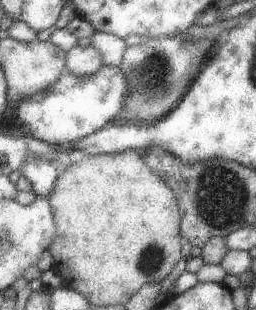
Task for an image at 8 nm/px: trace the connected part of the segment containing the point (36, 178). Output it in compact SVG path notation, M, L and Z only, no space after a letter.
M29 157L20 172L33 186L33 193L41 197L49 196L60 173L55 163L38 157Z

